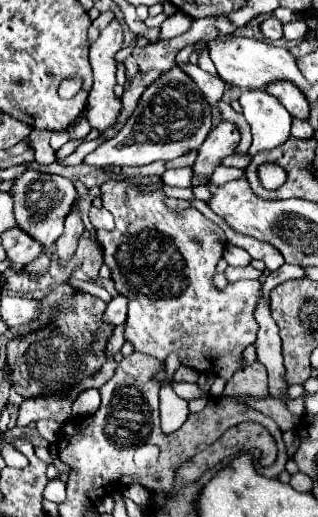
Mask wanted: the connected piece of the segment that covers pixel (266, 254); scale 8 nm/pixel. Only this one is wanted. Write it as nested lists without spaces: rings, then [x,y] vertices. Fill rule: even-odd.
[[[168,197],[166,200],[167,206],[171,208],[187,208],[188,206],[195,207],[197,210],[202,212],[204,216],[208,216],[212,222],[216,222],[216,226],[220,226],[222,230],[224,230],[224,234],[226,234],[226,240],[230,242],[230,244],[234,244],[234,246],[240,246],[240,248],[244,248],[252,258],[258,258],[258,260],[262,260],[264,264],[266,264],[266,268],[268,270],[276,270],[276,268],[280,268],[282,264],[284,264],[284,258],[280,256],[280,252],[272,246],[272,244],[266,244],[266,242],[260,242],[260,240],[256,240],[256,238],[252,238],[252,236],[244,236],[244,234],[236,234],[220,216],[216,216],[208,205],[201,200],[194,200],[192,202],[188,202],[181,199],[175,199]]]

